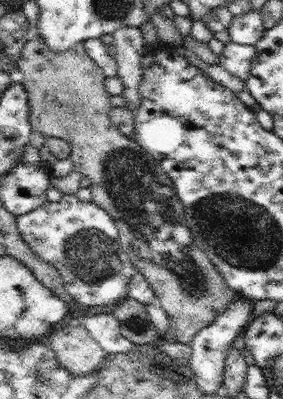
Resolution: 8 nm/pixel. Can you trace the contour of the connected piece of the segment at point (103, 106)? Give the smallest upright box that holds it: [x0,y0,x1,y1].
[17,32,240,345]

